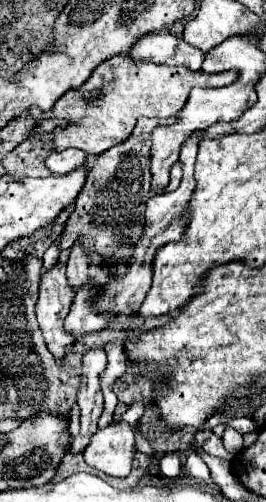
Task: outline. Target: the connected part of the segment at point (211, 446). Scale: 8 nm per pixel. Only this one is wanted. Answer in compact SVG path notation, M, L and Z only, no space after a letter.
M214 434L204 442L204 450L206 450L210 456L216 456L216 458L222 458L222 460L228 460L228 462L232 462L232 460L234 460L234 454L232 454L232 452L228 452L228 450L224 448L222 440L220 440L220 438L216 438Z

